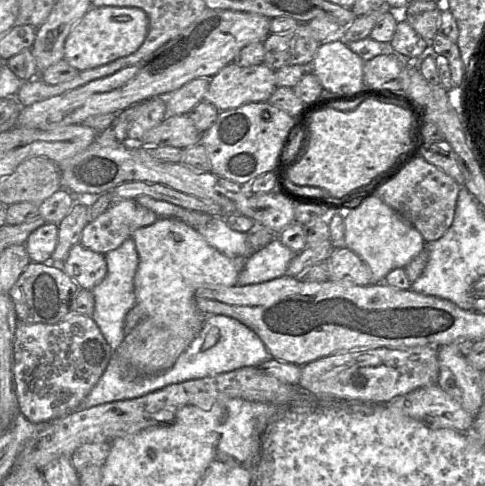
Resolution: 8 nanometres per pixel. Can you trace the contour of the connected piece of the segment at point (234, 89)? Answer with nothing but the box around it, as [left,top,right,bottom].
[203,62,277,111]

